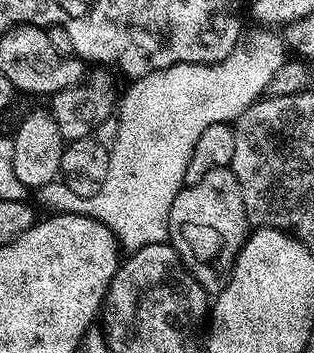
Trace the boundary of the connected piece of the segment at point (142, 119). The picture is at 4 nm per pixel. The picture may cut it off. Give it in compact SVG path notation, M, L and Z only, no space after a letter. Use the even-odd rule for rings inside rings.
M256 28L260 30L249 29L247 33L241 37L240 42L234 48L234 52L230 52L230 56L226 56L226 60L221 62L183 62L182 64L174 64L170 68L162 68L158 72L150 72L146 76L135 79L131 83L132 86L128 91L123 91L122 97L118 102L118 140L114 140L114 148L108 151L108 159L110 160L110 172L106 172L106 184L102 184L100 191L94 196L87 198L86 196L74 196L74 192L70 192L70 188L63 180L57 180L39 187L40 202L45 206L45 211L52 214L85 214L94 220L98 220L102 224L106 224L106 228L110 228L110 232L114 232L117 243L125 251L131 252L141 250L150 244L158 244L159 242L168 242L170 231L168 229L168 221L170 220L170 208L174 204L174 200L178 196L178 192L184 189L186 183L186 168L190 164L190 156L194 156L194 144L198 144L198 136L202 136L202 132L206 132L206 128L210 128L214 124L235 123L242 112L246 112L246 108L250 108L258 99L267 91L270 80L274 76L274 72L278 72L278 68L282 68L282 64L286 60L286 43L285 39L275 34L272 28Z

